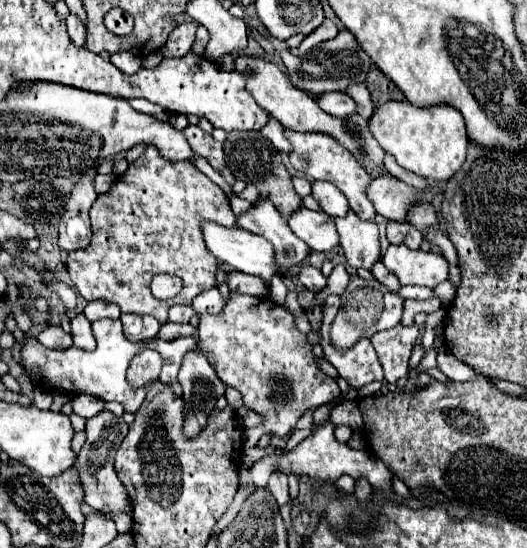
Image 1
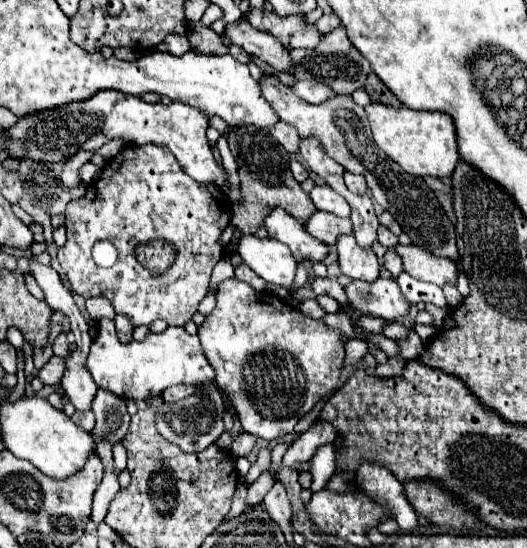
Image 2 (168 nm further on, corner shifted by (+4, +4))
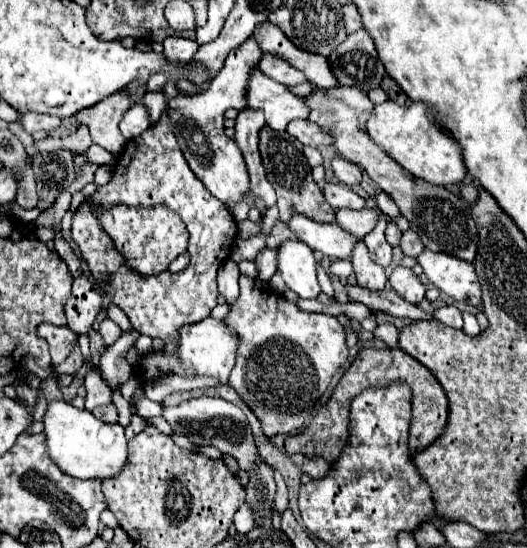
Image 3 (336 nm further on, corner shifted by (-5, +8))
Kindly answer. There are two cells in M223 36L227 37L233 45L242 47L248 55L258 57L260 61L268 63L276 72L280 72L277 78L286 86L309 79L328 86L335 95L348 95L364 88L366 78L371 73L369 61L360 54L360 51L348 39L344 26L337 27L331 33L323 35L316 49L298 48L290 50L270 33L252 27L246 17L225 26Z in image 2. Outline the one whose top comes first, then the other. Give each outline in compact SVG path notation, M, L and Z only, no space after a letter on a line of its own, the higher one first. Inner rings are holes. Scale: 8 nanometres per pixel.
M246 17L225 26L223 36L233 45L242 47L248 55L268 63L276 72L290 75L295 72L296 64L291 59L291 50L270 33L252 27Z
M344 26L337 27L331 33L323 35L316 49L291 49L290 56L296 64L295 72L293 75L278 73L277 77L286 86L292 85L294 82L309 79L328 86L335 95L348 95L364 88L366 78L371 73L369 61L360 54L360 51L348 39Z

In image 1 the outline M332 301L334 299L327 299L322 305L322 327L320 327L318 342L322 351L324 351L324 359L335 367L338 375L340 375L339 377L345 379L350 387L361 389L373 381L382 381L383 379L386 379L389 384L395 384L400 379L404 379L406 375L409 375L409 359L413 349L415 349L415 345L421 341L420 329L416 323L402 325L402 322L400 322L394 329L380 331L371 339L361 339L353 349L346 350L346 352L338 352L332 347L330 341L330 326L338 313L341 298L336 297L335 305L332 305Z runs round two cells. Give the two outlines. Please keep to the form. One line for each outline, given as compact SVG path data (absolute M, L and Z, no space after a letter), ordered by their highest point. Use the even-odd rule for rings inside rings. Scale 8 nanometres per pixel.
M336 297L335 305L332 305L332 301L334 299L327 299L322 305L322 327L320 327L318 342L324 351L324 359L331 363L338 371L339 377L345 379L354 389L361 389L373 381L382 381L383 370L370 339L361 339L353 349L346 350L346 352L338 352L332 347L330 326L338 313L341 298Z
M416 323L402 325L394 329L380 331L370 339L379 357L384 379L395 384L409 375L409 359L420 339L420 329Z

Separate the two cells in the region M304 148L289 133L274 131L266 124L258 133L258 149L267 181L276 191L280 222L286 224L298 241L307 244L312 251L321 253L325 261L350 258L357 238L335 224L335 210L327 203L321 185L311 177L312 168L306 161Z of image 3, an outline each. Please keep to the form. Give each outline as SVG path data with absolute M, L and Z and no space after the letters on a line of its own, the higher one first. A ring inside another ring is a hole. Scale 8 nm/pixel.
M266 124L258 133L258 149L267 181L276 191L280 222L286 224L292 215L301 214L313 221L334 223L335 210L327 203L321 185L315 183L311 177L312 168L306 161L304 148L304 145L294 140L289 133L274 131Z
M301 214L292 215L286 228L293 232L298 241L307 244L312 251L321 253L327 262L350 258L357 243L356 237L344 232L335 222L321 223Z

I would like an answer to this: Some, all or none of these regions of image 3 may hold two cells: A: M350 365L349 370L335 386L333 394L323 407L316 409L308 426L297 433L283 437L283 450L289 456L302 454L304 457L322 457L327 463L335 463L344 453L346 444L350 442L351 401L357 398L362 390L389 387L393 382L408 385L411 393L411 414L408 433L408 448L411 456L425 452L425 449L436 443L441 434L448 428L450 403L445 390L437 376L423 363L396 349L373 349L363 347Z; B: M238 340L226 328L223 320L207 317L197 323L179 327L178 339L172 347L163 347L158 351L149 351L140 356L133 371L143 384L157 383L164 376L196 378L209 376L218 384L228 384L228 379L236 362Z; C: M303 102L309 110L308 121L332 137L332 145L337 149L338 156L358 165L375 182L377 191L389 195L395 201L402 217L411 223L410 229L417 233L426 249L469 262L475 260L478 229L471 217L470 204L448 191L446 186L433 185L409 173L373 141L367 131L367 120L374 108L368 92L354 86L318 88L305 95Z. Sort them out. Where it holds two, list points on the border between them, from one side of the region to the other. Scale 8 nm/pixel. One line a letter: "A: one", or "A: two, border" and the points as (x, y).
A: one
B: one
C: one

